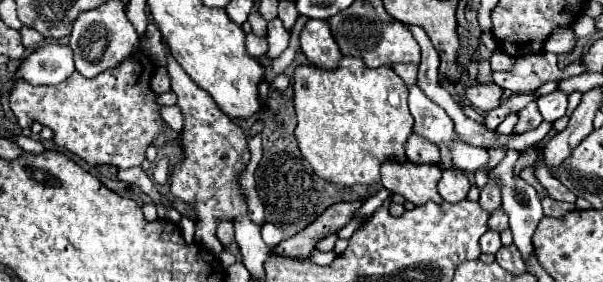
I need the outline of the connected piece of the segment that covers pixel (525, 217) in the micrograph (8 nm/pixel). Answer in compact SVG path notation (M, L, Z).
M508 150L502 164L490 170L490 176L500 178L500 184L504 186L502 206L510 216L510 230L514 234L514 244L518 246L522 258L526 260L532 254L532 234L544 214L536 190L528 182L512 174L512 166L518 160L518 156L520 156L518 151Z

